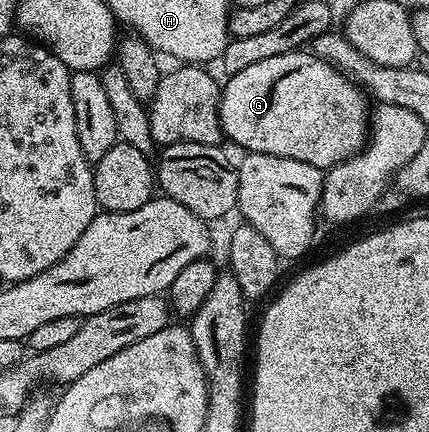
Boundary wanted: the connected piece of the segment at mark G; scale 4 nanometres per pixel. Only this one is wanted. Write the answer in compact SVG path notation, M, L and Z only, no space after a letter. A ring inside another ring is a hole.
M309 50L255 62L255 66L247 66L247 70L239 70L239 74L228 77L221 90L219 118L224 139L245 148L241 150L246 153L295 158L297 162L307 162L322 170L356 156L365 147L371 132L371 104L361 85Z

